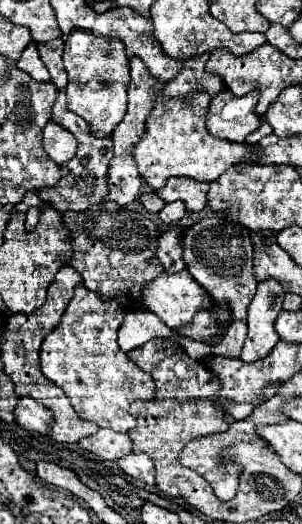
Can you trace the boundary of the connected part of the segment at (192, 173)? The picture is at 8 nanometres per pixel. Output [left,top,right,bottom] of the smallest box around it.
[134,93,258,189]

